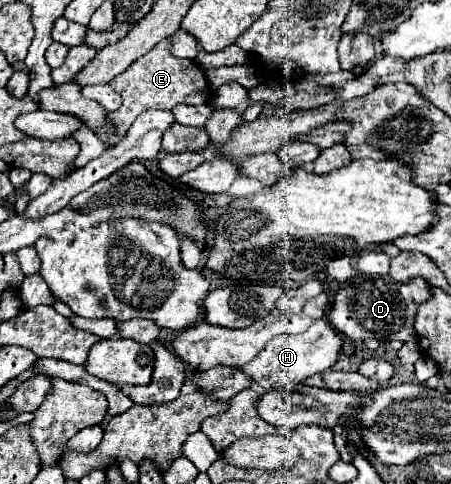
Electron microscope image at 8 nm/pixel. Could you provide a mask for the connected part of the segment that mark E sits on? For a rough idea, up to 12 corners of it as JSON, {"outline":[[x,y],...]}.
{"outline":[[160,41],[110,81],[124,135],[146,109],[210,99],[204,71]]}

